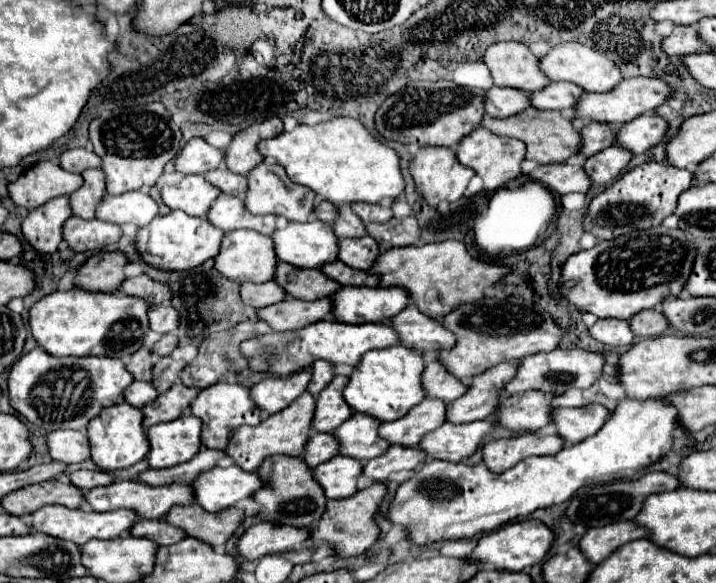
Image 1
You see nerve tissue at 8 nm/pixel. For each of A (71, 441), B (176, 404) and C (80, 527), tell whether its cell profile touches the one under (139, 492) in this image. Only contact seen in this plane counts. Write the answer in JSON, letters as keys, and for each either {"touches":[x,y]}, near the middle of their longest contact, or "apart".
{"A":"apart","B":"apart","C":{"touches":[115,509]}}

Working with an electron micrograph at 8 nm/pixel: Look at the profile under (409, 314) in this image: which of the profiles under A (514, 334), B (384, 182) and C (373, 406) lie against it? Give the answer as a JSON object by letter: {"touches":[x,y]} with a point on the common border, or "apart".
{"A":{"touches":[454,335]},"B":"apart","C":{"touches":[413,348]}}

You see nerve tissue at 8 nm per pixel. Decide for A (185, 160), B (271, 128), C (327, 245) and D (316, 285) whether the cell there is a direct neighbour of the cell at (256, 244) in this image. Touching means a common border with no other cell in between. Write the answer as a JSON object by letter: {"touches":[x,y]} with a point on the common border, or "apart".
{"A":"apart","B":"apart","C":{"touches":[274,248]},"D":{"touches":[276,269]}}

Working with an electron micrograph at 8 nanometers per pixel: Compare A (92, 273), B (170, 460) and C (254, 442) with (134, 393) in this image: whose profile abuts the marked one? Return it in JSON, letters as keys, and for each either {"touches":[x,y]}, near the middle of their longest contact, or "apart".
{"A":"apart","B":"apart","C":"apart"}

